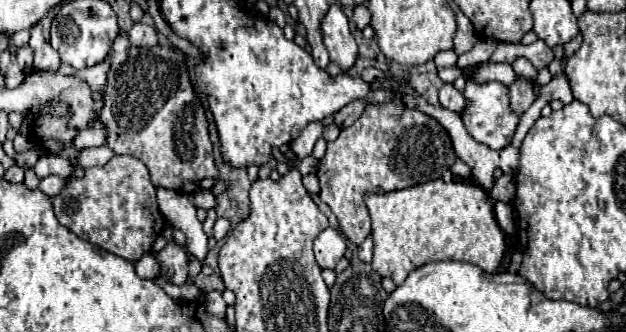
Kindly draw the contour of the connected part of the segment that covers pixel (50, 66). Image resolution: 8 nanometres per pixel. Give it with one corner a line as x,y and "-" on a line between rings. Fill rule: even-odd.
34,25
30,29
30,43
28,45
34,51
34,69
56,71
60,67
60,57
58,57
56,51
52,51
50,43
42,37
40,25

